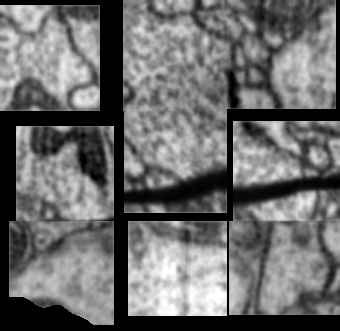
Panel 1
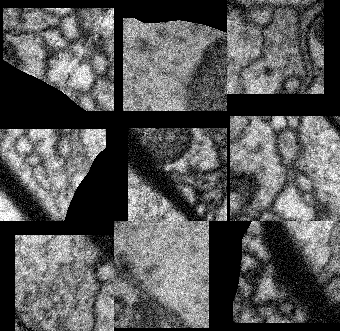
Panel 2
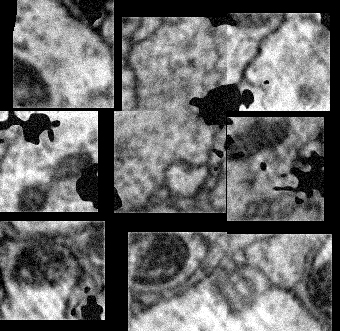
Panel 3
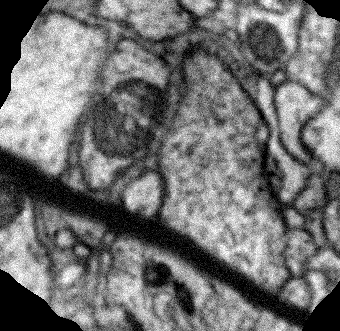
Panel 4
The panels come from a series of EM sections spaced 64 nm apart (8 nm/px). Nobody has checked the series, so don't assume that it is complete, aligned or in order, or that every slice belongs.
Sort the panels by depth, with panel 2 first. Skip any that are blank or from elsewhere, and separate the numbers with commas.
2, 4, 1, 3

